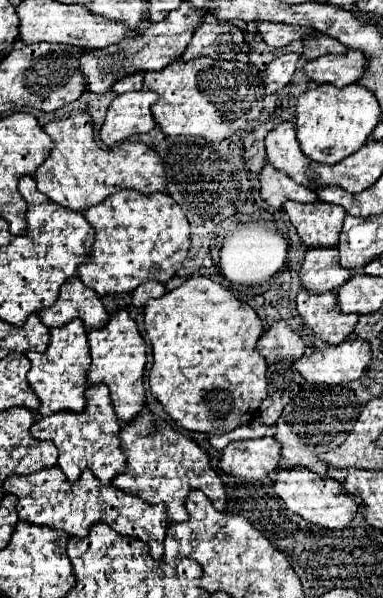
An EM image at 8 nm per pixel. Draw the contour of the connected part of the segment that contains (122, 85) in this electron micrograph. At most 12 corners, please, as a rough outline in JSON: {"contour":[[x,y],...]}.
{"contour":[[142,73],[114,83],[114,93],[142,91]]}

